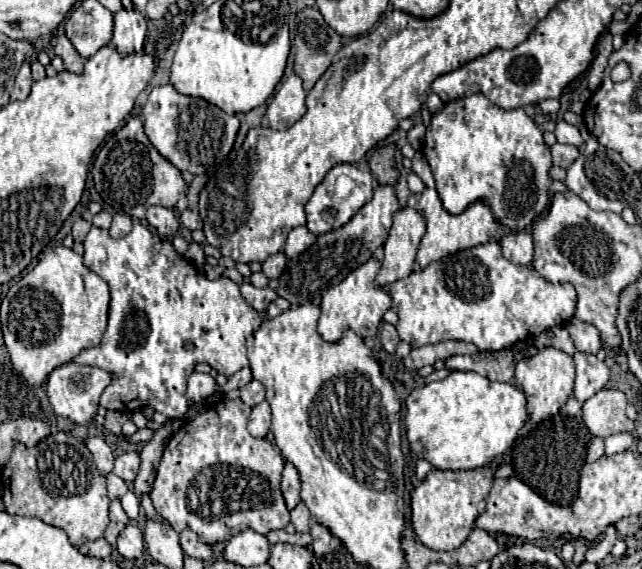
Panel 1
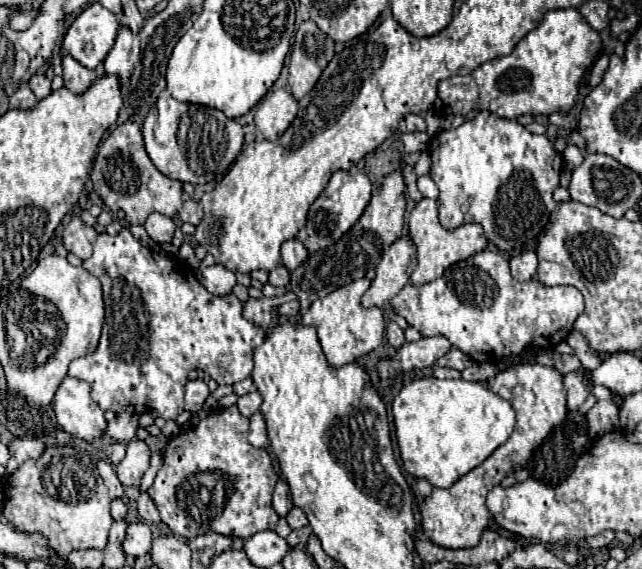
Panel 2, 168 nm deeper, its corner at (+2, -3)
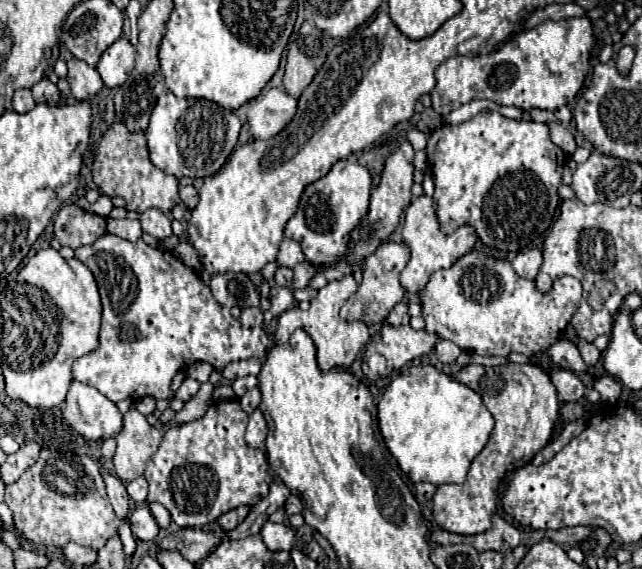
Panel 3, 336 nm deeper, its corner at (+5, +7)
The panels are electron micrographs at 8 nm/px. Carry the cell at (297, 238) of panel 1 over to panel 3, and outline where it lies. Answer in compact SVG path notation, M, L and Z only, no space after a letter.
M283 239L281 247L279 247L279 253L277 253L277 265L293 269L301 261L305 261L301 245L297 241L293 241L293 239Z

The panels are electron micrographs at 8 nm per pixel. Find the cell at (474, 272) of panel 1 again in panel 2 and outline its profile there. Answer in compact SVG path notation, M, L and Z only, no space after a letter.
M484 249L464 261L448 267L442 277L428 281L424 285L406 283L404 289L390 299L390 307L394 313L402 315L410 327L414 327L422 337L444 335L452 347L460 349L476 363L496 363L504 355L522 353L528 345L536 345L542 349L554 349L560 341L564 341L572 329L576 317L584 311L584 299L576 287L546 287L536 279L516 281L510 275L508 259L494 249Z

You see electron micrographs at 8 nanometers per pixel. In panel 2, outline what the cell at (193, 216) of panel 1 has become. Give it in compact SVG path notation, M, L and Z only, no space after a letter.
M188 199L188 201L184 201L184 205L182 205L182 209L180 209L178 215L180 215L180 219L182 219L184 223L198 225L200 219L202 219L202 207L200 207L200 203Z

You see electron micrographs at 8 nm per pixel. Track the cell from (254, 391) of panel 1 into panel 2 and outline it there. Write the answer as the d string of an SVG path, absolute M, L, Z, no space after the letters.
M252 391L252 393L246 393L242 397L238 397L238 409L244 417L250 417L252 413L256 413L260 409L260 403L262 403L262 397L258 391Z

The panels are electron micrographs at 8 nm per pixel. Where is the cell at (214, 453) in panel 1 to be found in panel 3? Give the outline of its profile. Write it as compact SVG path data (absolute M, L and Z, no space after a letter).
M237 399L211 403L207 413L195 421L173 425L163 433L163 441L157 453L149 459L145 469L145 479L149 483L147 503L161 503L169 513L173 523L179 527L203 527L215 523L215 519L239 505L253 507L259 499L269 493L269 465L261 449L249 449L243 435L247 427L247 413L241 409Z

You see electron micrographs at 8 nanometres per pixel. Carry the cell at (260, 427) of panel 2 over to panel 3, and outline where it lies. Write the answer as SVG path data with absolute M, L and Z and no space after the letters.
M255 409L249 417L245 441L251 449L265 449L265 439L267 439L267 421L259 409Z

